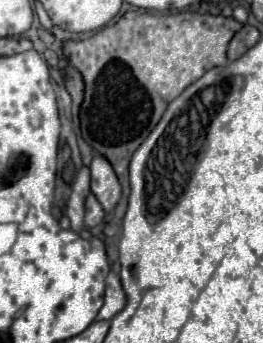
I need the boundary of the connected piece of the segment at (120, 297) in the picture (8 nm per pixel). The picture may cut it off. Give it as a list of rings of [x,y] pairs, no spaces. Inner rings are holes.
[[[110,273],[106,277],[106,297],[104,297],[104,305],[98,311],[98,319],[112,319],[116,313],[122,311],[122,307],[126,305],[126,295],[120,283],[120,277],[116,273]]]

